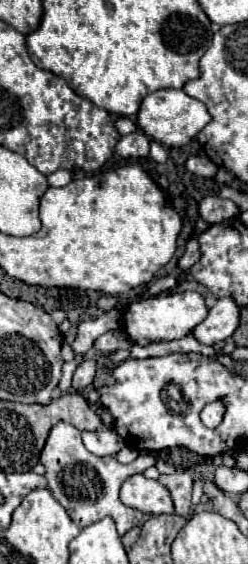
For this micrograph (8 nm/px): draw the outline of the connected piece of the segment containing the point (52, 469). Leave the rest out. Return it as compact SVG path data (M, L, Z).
M63 421L51 429L49 439L41 451L41 463L47 469L45 477L49 481L49 489L53 497L67 509L69 517L79 527L87 527L109 515L113 517L119 535L125 535L131 527L139 525L143 519L141 511L121 503L119 489L125 479L143 473L145 469L155 465L155 461L157 459L153 455L139 455L133 463L121 465L115 457L95 457L85 449L81 441L81 431L75 429L71 423L63 423Z

